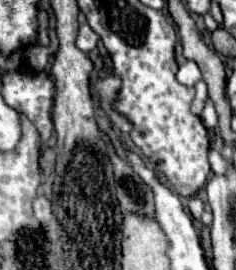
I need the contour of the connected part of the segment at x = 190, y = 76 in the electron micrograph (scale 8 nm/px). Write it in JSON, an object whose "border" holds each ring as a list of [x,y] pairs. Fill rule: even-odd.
{"border":[[[186,61],[184,65],[180,65],[180,69],[176,73],[176,79],[188,87],[194,87],[196,81],[200,81],[200,77],[202,77],[202,73],[194,61]]]}

